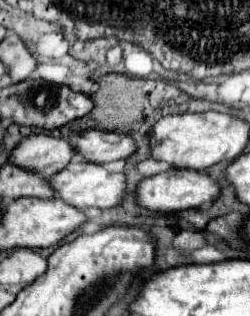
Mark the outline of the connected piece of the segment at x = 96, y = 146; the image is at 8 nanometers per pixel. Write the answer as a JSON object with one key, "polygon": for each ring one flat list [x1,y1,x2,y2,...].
{"polygon":[[89,129,77,135,77,155,93,163,111,163,129,157,135,151,135,143,125,133]]}

